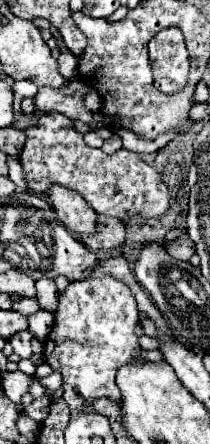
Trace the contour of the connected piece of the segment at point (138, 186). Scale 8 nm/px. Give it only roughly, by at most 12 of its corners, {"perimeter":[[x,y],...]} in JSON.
{"perimeter":[[33,98],[20,164],[30,192],[60,184],[96,214],[158,218],[162,176],[122,148],[88,146]]}

